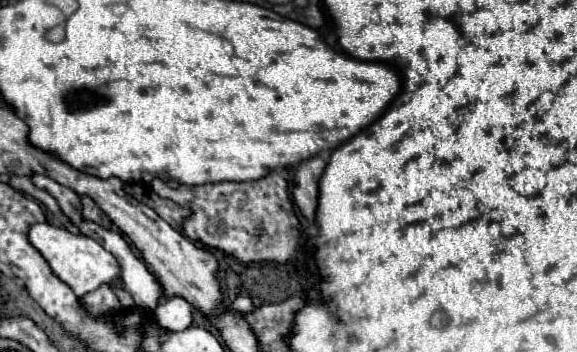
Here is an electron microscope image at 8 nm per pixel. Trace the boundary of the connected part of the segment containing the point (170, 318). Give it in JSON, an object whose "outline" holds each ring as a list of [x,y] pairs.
{"outline":[[[172,297],[168,301],[162,301],[162,305],[158,305],[154,309],[154,319],[164,329],[184,331],[192,323],[192,309],[184,299],[180,299],[180,297],[174,299]]]}

